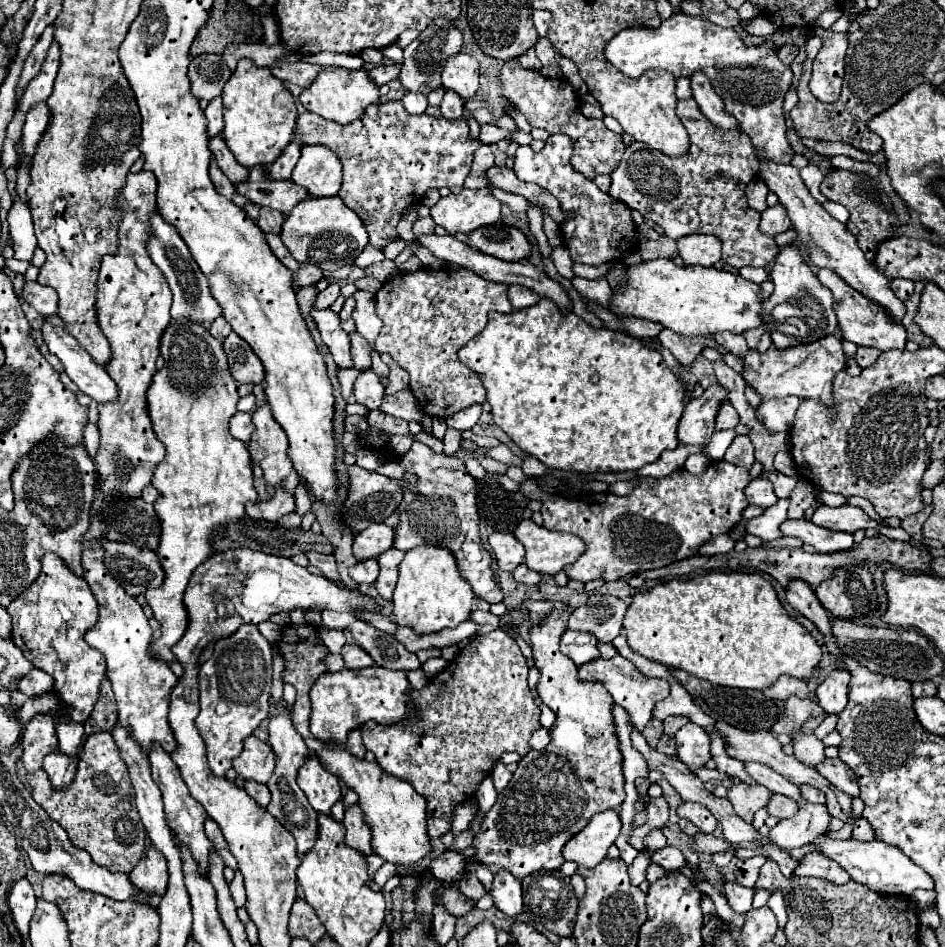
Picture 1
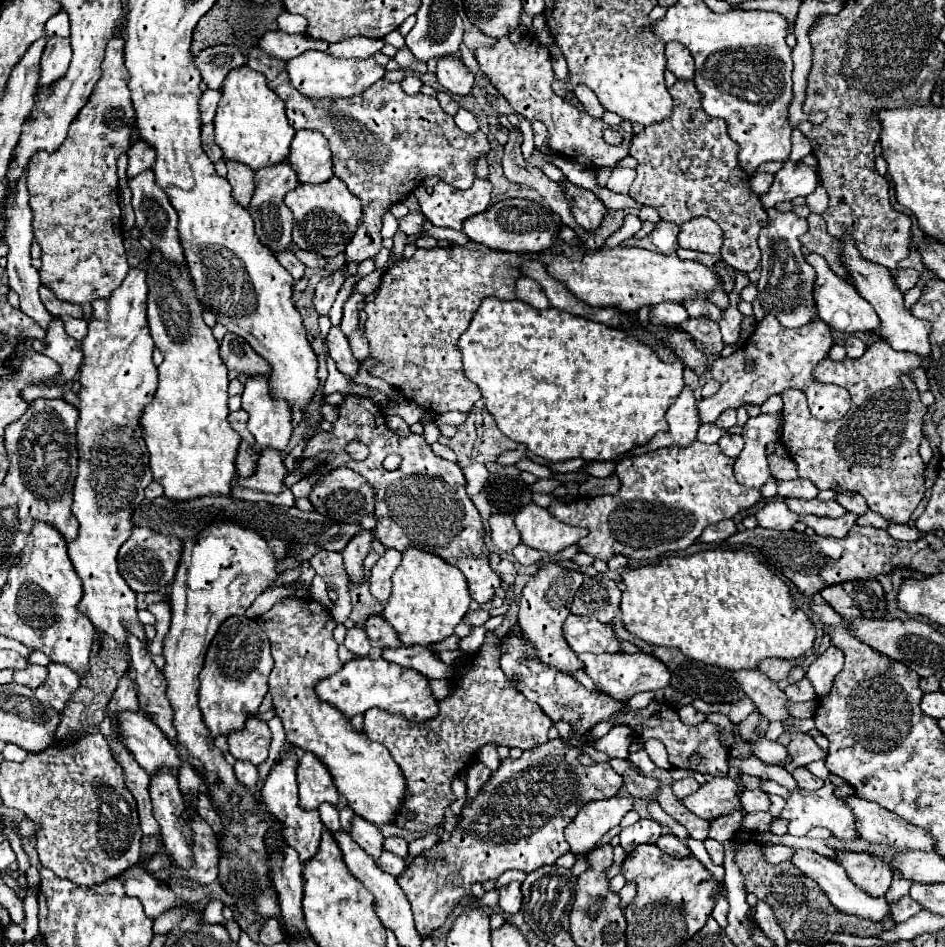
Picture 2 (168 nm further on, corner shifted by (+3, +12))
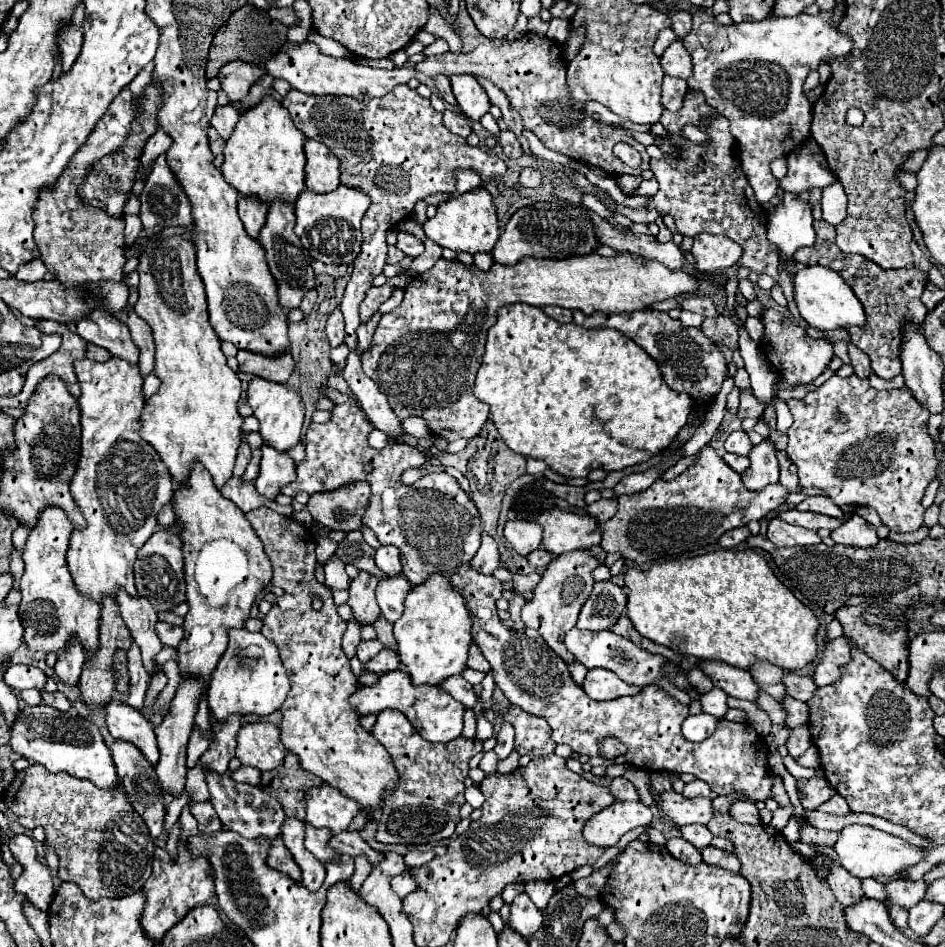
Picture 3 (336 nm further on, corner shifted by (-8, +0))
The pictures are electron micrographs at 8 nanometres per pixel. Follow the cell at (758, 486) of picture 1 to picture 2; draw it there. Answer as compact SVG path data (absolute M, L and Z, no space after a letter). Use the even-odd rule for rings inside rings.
M779 412L759 414L747 420L741 432L745 438L745 448L735 462L735 478L741 486L761 488L771 478L765 446L771 440L779 440L779 430L781 430Z

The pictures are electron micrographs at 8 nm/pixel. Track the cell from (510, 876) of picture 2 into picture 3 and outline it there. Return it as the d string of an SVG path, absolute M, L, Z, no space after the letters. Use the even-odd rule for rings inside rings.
M534 880L534 882L526 884L524 888L526 888L526 894L530 896L530 900L540 910L546 910L546 906L550 902L550 896L554 894L554 884L552 882L544 882L544 880Z

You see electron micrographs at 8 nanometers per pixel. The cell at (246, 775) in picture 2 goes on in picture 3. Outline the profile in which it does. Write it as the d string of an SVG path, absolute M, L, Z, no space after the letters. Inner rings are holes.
M240 766L238 770L230 772L230 776L232 776L236 782L246 782L246 784L252 784L252 786L258 786L258 784L260 784L260 772L258 772L256 768Z

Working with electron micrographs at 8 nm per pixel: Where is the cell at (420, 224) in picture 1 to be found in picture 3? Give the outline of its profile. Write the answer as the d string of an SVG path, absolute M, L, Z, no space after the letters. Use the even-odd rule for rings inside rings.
M398 232L396 248L402 250L404 254L412 256L412 258L416 258L416 256L420 256L424 252L424 244L418 238L414 238L412 234L406 234L406 232Z

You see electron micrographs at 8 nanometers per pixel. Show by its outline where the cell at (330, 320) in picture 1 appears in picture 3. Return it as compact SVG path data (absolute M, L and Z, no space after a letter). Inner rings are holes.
M352 352L346 360L344 366L344 380L348 382L350 390L354 392L358 406L364 410L368 422L390 436L392 442L402 442L404 430L400 420L396 418L396 414L390 410L386 396L378 390L378 386L362 372L362 364L360 364L360 356L356 352Z

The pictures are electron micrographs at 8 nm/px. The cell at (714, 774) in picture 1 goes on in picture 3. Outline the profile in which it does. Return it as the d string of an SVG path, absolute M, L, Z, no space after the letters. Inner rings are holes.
M836 794L834 798L830 798L828 802L821 804L820 812L826 812L826 814L834 814L834 816L846 816L850 812L850 808L846 806L846 800L840 798L840 794Z

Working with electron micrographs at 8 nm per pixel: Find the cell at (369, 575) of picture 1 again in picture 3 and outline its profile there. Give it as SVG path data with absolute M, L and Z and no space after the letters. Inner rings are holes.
M380 546L376 550L376 566L390 576L400 574L400 550L396 546Z

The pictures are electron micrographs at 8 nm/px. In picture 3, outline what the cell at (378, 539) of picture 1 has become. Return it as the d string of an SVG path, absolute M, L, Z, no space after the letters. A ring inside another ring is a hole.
M360 572L358 578L354 578L350 584L348 606L352 608L354 620L358 620L358 624L362 624L362 626L374 624L380 616L380 608L376 604L376 596L374 596L376 584L378 584L378 578L368 572Z

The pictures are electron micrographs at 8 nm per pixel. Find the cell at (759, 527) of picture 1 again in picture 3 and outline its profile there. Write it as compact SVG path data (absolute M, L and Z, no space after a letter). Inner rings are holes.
M780 518L770 520L768 530L766 530L766 538L770 542L774 542L776 546L812 546L812 544L822 542L814 530L786 524Z

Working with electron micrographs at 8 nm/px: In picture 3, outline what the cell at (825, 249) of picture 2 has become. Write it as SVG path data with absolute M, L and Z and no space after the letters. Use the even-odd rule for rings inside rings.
M814 220L816 230L816 242L810 248L798 250L798 262L800 264L818 264L824 268L830 268L842 276L842 280L854 290L858 300L864 306L866 312L866 326L856 326L846 330L850 334L850 342L858 346L864 354L868 354L872 372L880 378L894 378L902 372L902 362L898 358L898 350L902 346L902 318L914 318L918 326L922 326L924 316L928 314L928 308L922 304L922 292L928 284L928 272L918 270L916 266L910 268L898 268L898 270L884 270L882 266L870 262L868 258L856 256L856 254L844 254L836 246L836 232L834 226L826 224L824 220Z

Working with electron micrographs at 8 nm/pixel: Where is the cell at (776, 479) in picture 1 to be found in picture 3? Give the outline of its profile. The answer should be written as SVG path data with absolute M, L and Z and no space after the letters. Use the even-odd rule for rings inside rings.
M808 496L796 508L798 510L810 510L810 512L826 514L826 516L832 516L832 518L838 518L838 520L844 518L844 512L834 502L830 502L830 498L824 498L824 496Z

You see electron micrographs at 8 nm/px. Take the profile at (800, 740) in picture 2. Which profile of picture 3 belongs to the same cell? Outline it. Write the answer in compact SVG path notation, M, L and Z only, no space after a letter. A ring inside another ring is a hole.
M808 726L792 728L786 746L788 746L788 754L792 758L800 758L812 746L812 738L810 738L810 732L808 732Z

